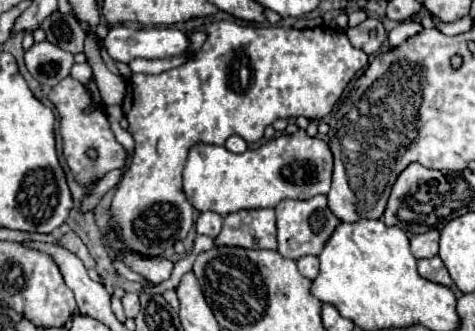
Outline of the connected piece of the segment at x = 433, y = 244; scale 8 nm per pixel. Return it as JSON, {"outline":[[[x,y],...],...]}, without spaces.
{"outline":[[[435,228],[411,238],[411,252],[417,260],[419,258],[433,258],[437,254],[437,250],[439,250],[439,232]]]}

